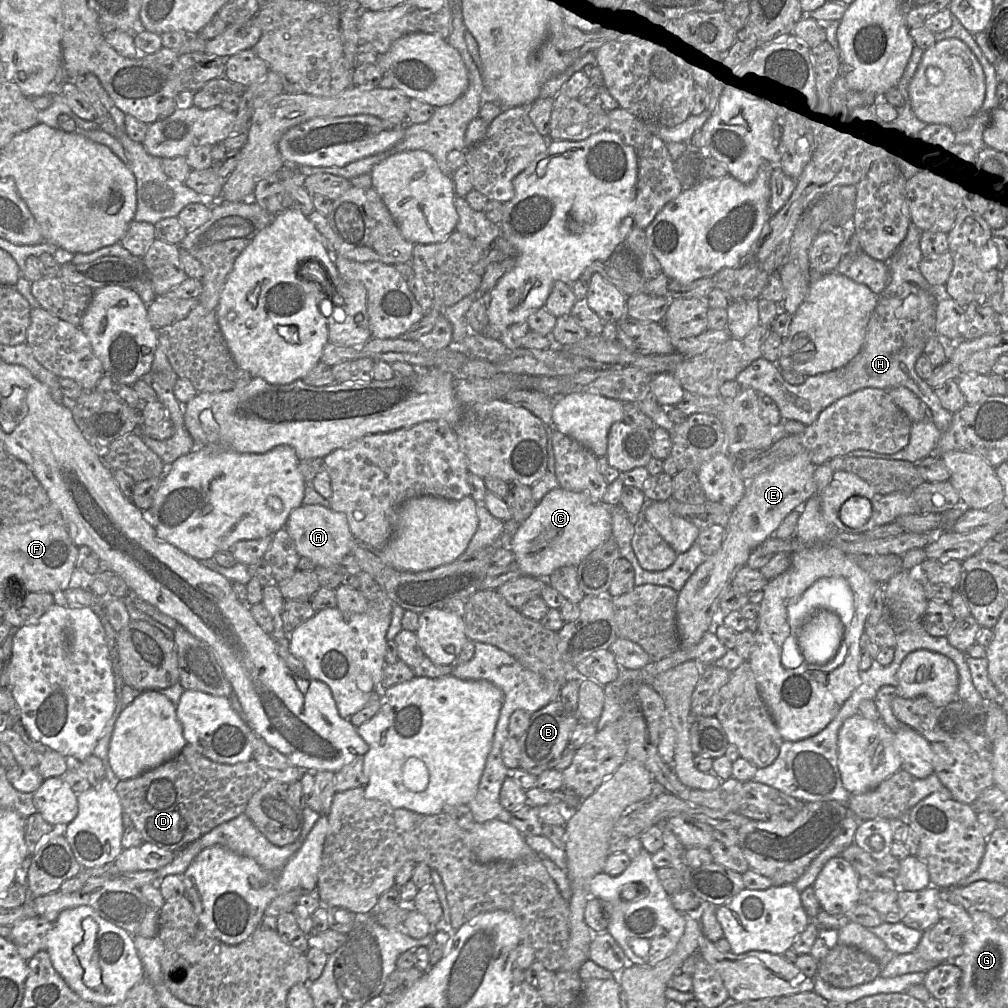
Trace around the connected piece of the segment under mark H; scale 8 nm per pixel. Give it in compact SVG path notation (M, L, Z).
M910 223L906 237L889 259L889 281L877 296L876 307L867 325L863 348L849 363L829 372L806 376L802 384L792 385L783 378L782 371L776 363L761 357L740 372L735 380L742 388L752 388L760 394L770 396L779 408L782 421L796 420L806 426L813 423L826 407L860 389L874 387L889 390L894 387L906 387L927 406L929 417L936 426L942 432L945 431L952 421L953 414L941 405L935 389L930 387L926 380L921 379L915 371L916 360L923 354L926 342L932 336L937 336L935 329L936 306L940 301L950 298L945 285L930 285L920 273L921 233L913 223Z

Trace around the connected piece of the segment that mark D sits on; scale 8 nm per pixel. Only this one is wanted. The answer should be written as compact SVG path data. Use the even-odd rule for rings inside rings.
M186 743L186 746L170 760L135 778L120 780L116 785L116 792L123 812L130 816L144 842L167 851L181 851L218 825L245 813L251 797L268 780L269 777L254 759L236 764L216 763Z

